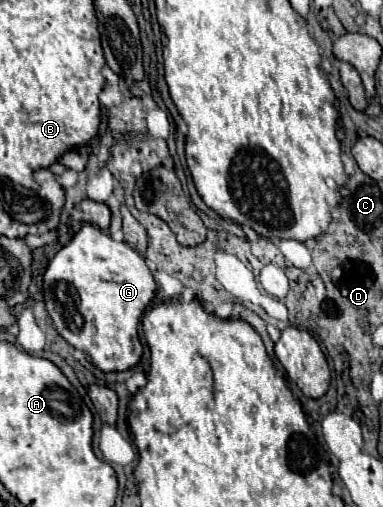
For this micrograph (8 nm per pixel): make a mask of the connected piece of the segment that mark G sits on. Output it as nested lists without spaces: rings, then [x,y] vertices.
[[[83,224],[83,228],[73,236],[73,240],[63,246],[55,258],[49,262],[43,278],[43,294],[49,316],[55,320],[57,332],[73,346],[83,350],[91,362],[101,372],[123,372],[139,364],[143,356],[143,344],[139,340],[139,354],[133,354],[135,342],[139,338],[139,322],[143,312],[151,306],[157,292],[157,282],[153,272],[145,264],[145,258],[125,242],[115,242],[109,234],[93,224]]]

